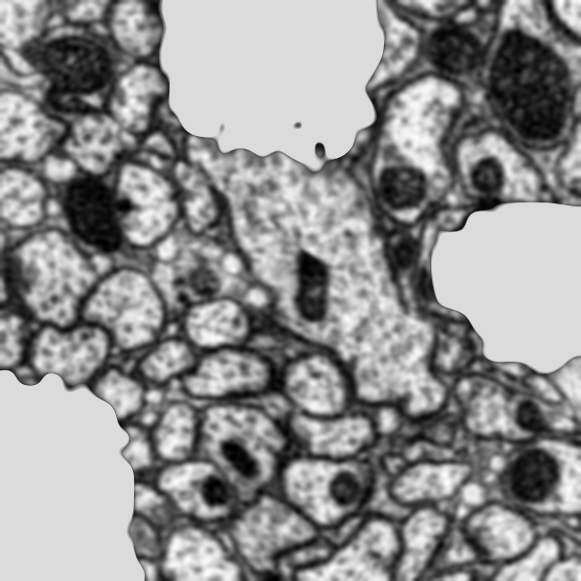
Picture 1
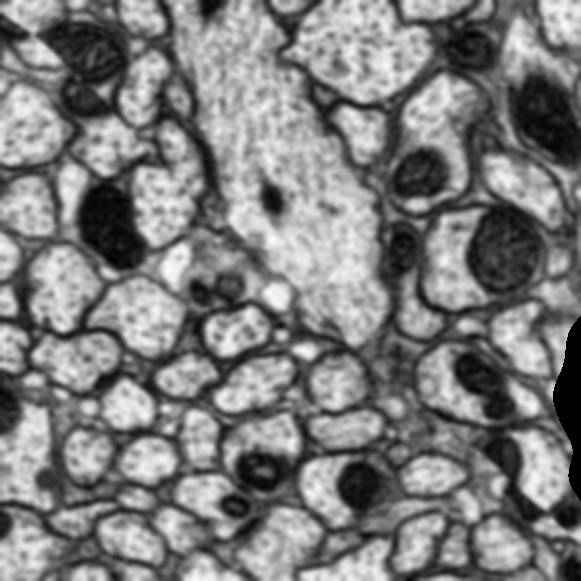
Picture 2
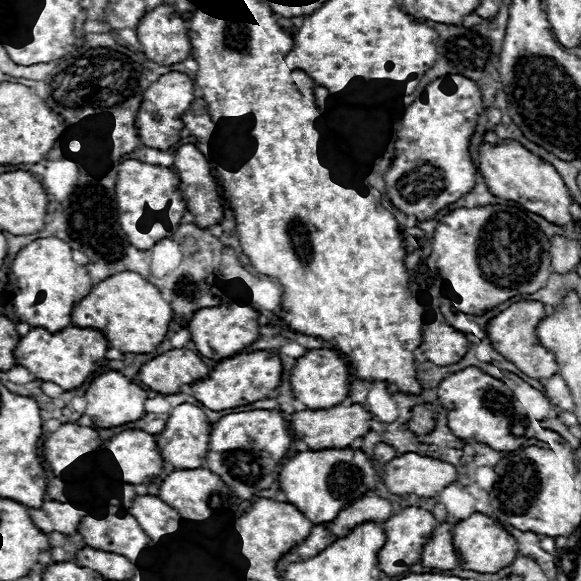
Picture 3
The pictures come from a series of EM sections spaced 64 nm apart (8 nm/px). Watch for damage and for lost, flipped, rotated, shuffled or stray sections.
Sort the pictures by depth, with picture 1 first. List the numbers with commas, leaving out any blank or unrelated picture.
1, 3, 2

